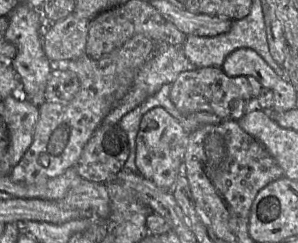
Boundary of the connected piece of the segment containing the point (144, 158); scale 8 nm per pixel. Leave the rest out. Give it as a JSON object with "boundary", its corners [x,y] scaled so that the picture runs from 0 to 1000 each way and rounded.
{"boundary":[[[520,440],[473,490],[456,560],[456,683],[463,712],[540,778],[577,782],[601,716],[614,712],[617,646],[634,551],[607,506],[544,440]]]}

